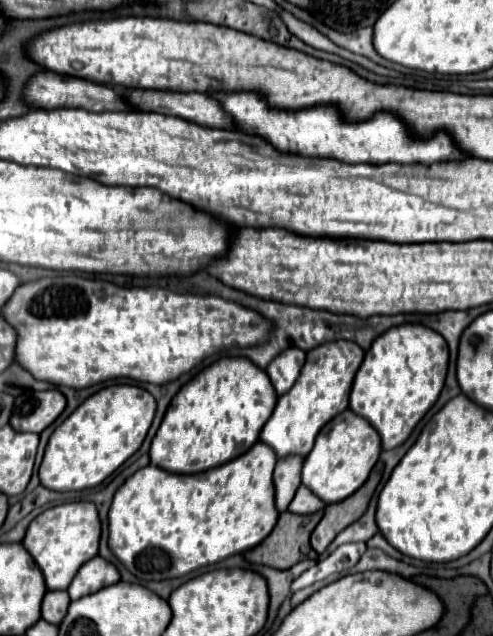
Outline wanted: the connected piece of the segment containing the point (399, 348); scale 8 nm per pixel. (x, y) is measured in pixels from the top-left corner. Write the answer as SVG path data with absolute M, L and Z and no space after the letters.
M401 325L373 341L353 381L349 409L367 419L381 437L381 449L399 447L437 401L449 365L445 339L423 325Z

